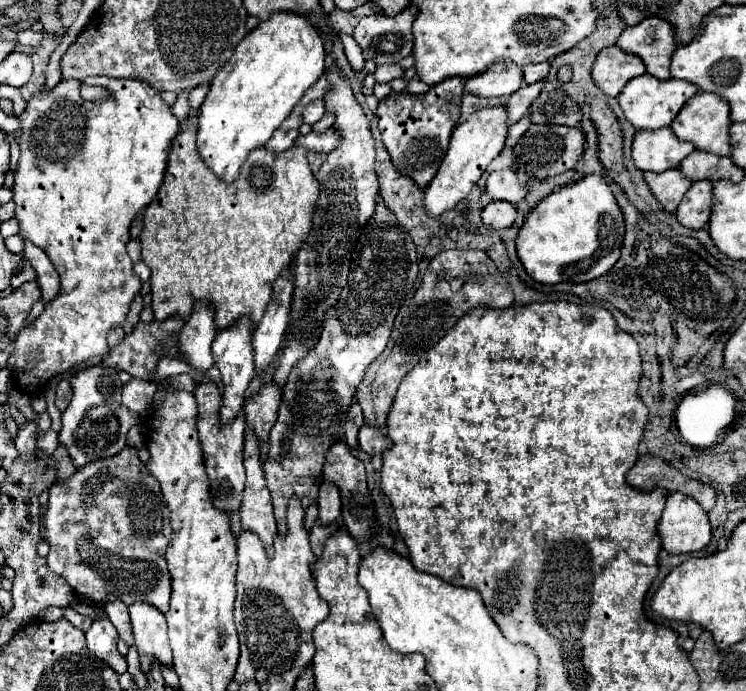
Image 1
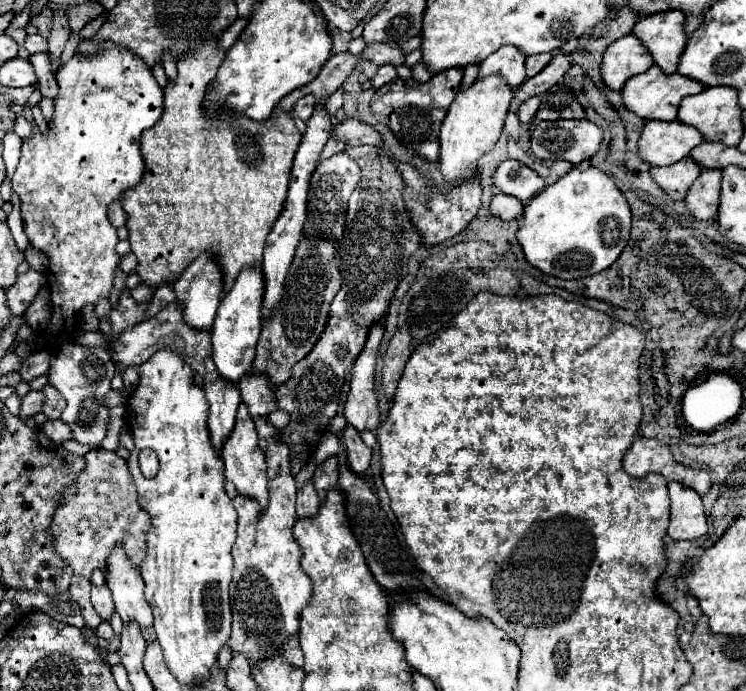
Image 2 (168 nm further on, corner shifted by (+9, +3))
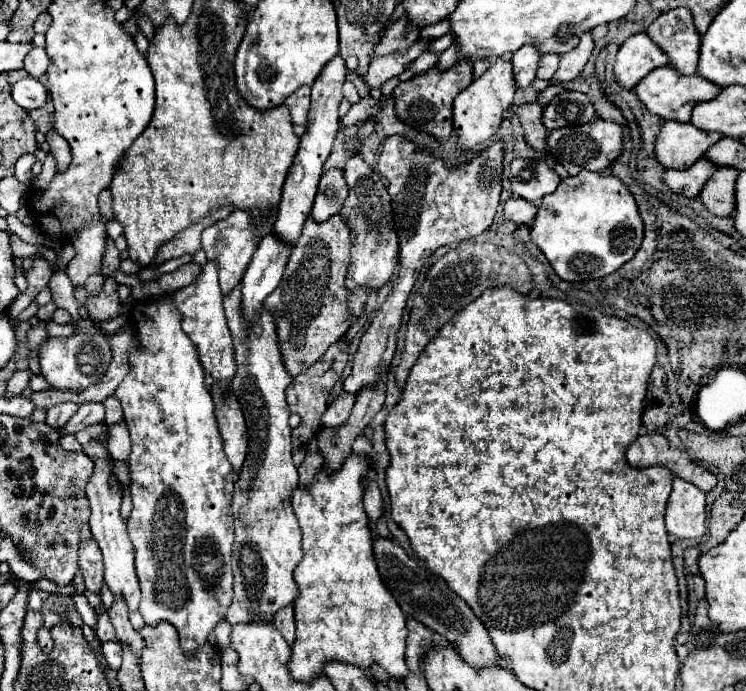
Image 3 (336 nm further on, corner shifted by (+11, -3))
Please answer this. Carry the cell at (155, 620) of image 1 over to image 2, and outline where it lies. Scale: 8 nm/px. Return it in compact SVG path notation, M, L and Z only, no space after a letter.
M122 547L114 549L108 557L108 587L112 591L112 599L116 605L116 613L124 623L136 621L140 629L152 627L150 605L144 597L144 581L140 571L130 563Z

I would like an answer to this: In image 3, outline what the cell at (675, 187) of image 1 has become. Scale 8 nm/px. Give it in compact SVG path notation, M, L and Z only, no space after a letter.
M702 157L692 167L682 169L682 171L678 171L678 169L666 169L664 171L664 181L666 181L666 185L674 193L680 193L680 195L692 199L692 197L698 197L700 195L704 183L708 181L708 177L714 175L716 169L718 167L712 165L710 159Z

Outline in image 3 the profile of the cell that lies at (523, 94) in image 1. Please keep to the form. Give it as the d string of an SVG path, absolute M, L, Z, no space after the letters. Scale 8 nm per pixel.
M584 33L580 37L580 43L576 49L572 49L570 53L564 53L560 57L560 67L554 75L554 81L560 81L560 83L568 83L572 79L576 79L582 71L582 67L586 65L586 61L590 59L594 51L594 39L592 39L592 33Z

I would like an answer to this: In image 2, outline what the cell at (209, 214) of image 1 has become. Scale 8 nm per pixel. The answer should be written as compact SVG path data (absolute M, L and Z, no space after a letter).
M206 43L202 45L200 49L196 49L194 53L190 51L188 55L184 55L180 61L178 61L178 77L176 81L168 81L168 87L164 91L164 113L162 113L162 121L158 121L152 129L144 131L142 133L142 157L144 157L144 163L146 163L146 171L144 171L144 179L134 187L134 189L128 189L124 195L122 195L122 207L126 209L128 213L128 221L126 221L126 227L128 227L128 241L132 245L132 253L138 257L138 277L142 279L144 285L148 287L162 287L162 285L170 285L174 281L178 281L178 277L182 275L182 271L202 253L210 253L212 259L220 265L220 273L222 273L222 299L226 297L226 293L232 289L238 273L250 265L250 267L256 267L260 269L262 267L262 251L264 251L264 241L266 241L266 235L270 233L270 229L274 227L274 221L278 219L278 215L282 213L284 209L284 203L286 203L286 189L290 187L290 165L294 161L294 153L298 149L298 141L302 141L302 133L298 131L298 127L294 125L294 119L288 115L288 113L278 113L274 115L272 119L264 121L264 123L256 123L256 121L250 121L248 117L242 117L242 115L220 115L220 117L206 117L200 109L202 109L202 97L204 97L204 91L208 87L208 83L216 77L216 71L218 67L222 65L224 61L224 51L220 51L214 43Z

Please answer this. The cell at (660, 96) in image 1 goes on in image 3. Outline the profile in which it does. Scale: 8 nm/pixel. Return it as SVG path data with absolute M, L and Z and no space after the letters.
M664 65L660 69L650 71L636 87L640 101L648 107L650 113L662 117L662 119L674 119L674 121L690 121L694 105L702 101L710 101L716 95L720 95L722 87L716 87L714 83L708 83L708 79L700 79L700 75L680 75L674 67Z

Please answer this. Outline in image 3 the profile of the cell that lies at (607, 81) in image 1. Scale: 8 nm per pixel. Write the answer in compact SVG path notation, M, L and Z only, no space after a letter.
M642 31L622 43L616 55L614 75L622 87L634 89L642 77L662 65L668 65L668 57L656 47L656 43L652 43L648 33Z

